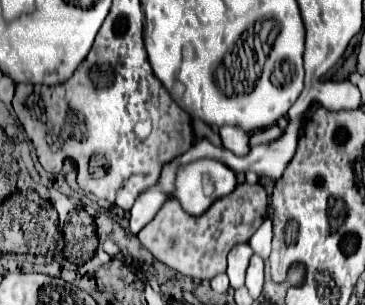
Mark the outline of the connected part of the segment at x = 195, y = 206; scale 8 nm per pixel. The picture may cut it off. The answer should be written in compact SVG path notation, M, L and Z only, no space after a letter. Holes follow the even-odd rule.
M210 158L194 160L178 168L178 176L174 180L174 200L178 200L180 208L190 216L204 214L214 200L230 194L236 186L234 172ZM206 182L210 182L212 192L206 192Z

